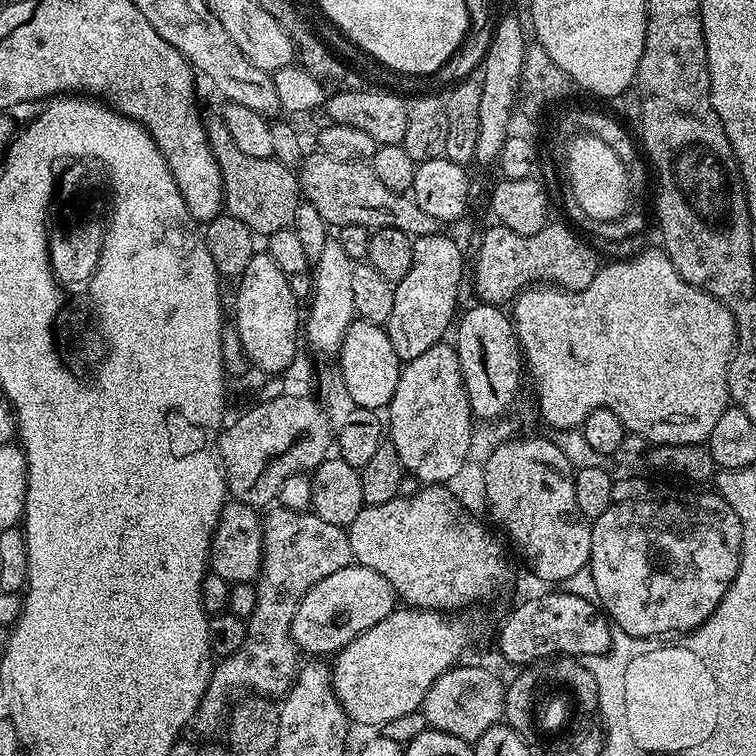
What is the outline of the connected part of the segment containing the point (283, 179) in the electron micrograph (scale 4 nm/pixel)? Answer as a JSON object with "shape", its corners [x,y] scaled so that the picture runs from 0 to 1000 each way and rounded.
{"shape":[[[295,157],[275,159],[275,192],[291,221],[296,242],[296,275],[300,284],[325,294],[325,299],[340,313],[352,315],[374,302],[385,302],[390,294],[390,279],[399,266],[399,250],[393,229],[365,210],[331,209],[320,204],[304,183]]]}

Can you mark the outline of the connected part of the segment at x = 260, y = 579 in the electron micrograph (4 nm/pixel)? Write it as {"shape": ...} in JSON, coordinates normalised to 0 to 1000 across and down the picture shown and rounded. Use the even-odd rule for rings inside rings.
{"shape":[[[361,671],[356,683],[348,684],[349,694],[349,741],[344,746],[344,761],[336,769],[339,779],[339,800],[336,812],[327,816],[328,837],[325,849],[315,854],[310,865],[295,869],[282,882],[280,896],[272,907],[272,918],[267,923],[265,937],[259,946],[254,948],[253,962],[259,963],[261,975],[275,976],[279,968],[286,968],[291,963],[291,956],[298,956],[304,942],[302,931],[302,915],[323,915],[317,918],[337,918],[344,923],[370,923],[386,907],[388,898],[394,888],[392,868],[394,858],[386,848],[386,815],[392,810],[392,803],[399,796],[402,787],[409,783],[415,774],[426,770],[442,754],[452,754],[467,745],[460,705],[456,700],[442,696],[442,690],[426,690],[417,677],[390,677],[382,672]]]}

